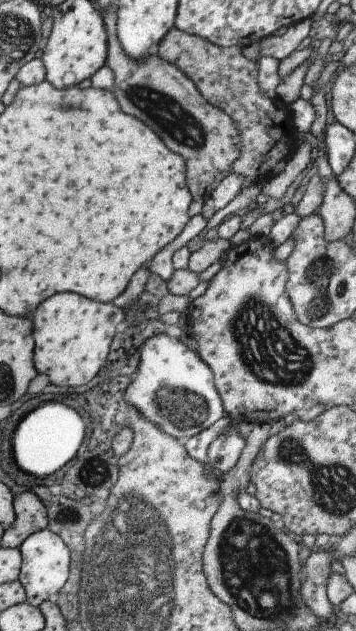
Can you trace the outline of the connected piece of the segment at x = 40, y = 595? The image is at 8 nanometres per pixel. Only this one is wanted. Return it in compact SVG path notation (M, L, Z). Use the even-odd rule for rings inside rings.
M47 527L29 535L17 548L22 556L18 580L25 589L27 602L39 607L50 595L59 593L67 582L71 566L71 550L57 533Z

